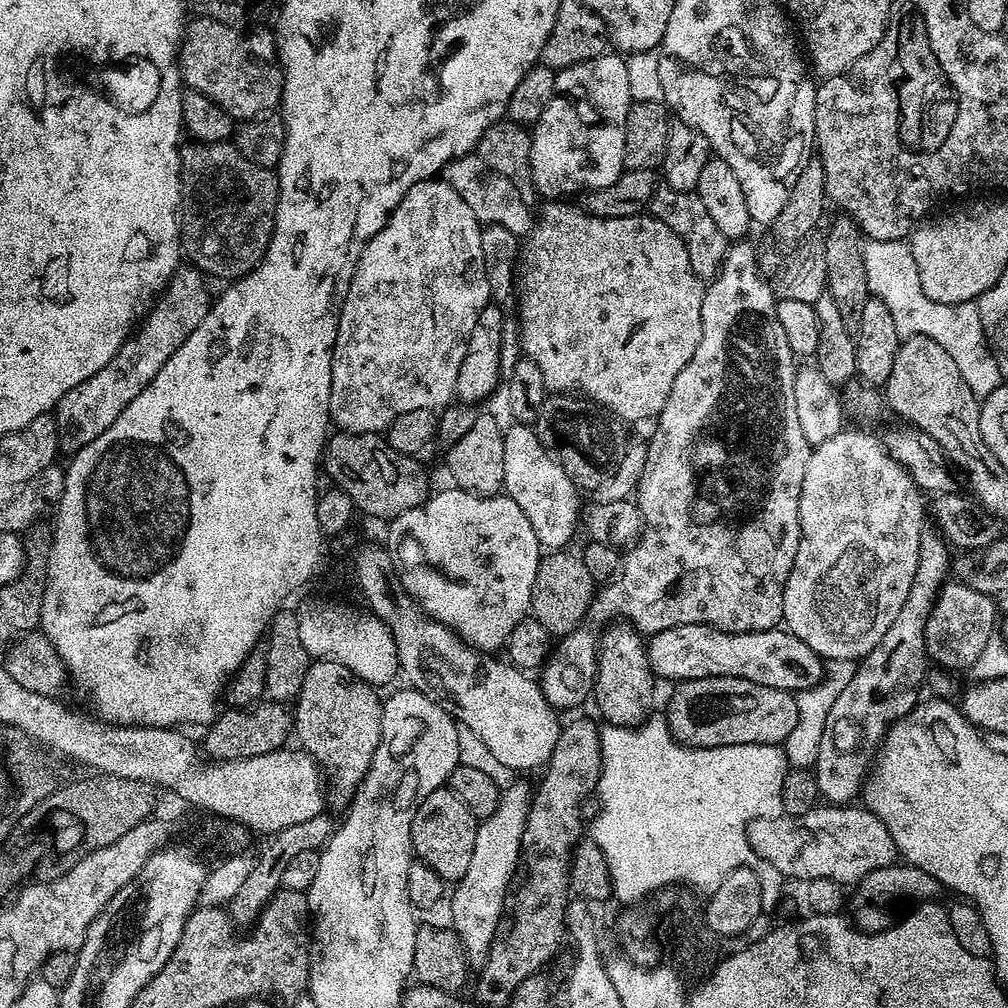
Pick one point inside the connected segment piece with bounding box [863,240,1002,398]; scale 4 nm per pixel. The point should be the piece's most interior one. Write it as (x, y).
(892, 274)

